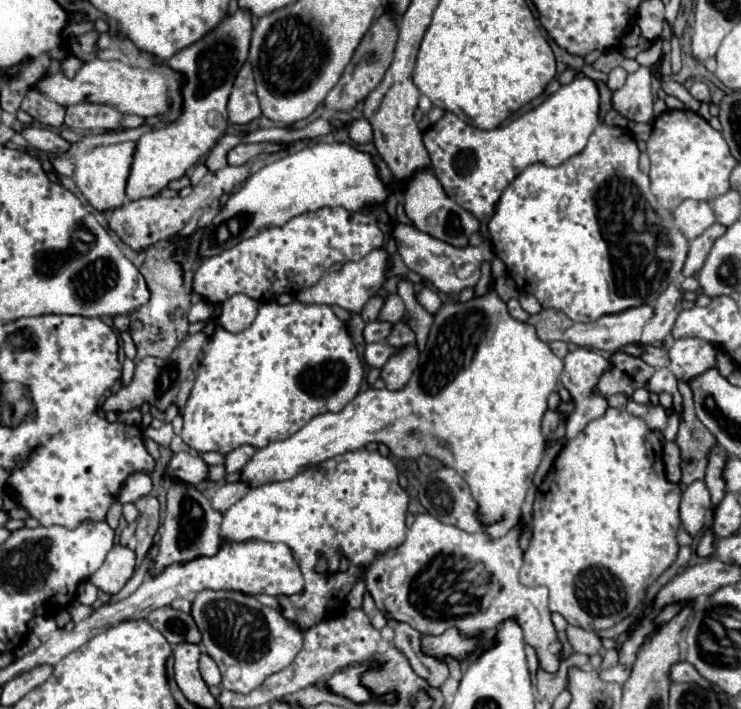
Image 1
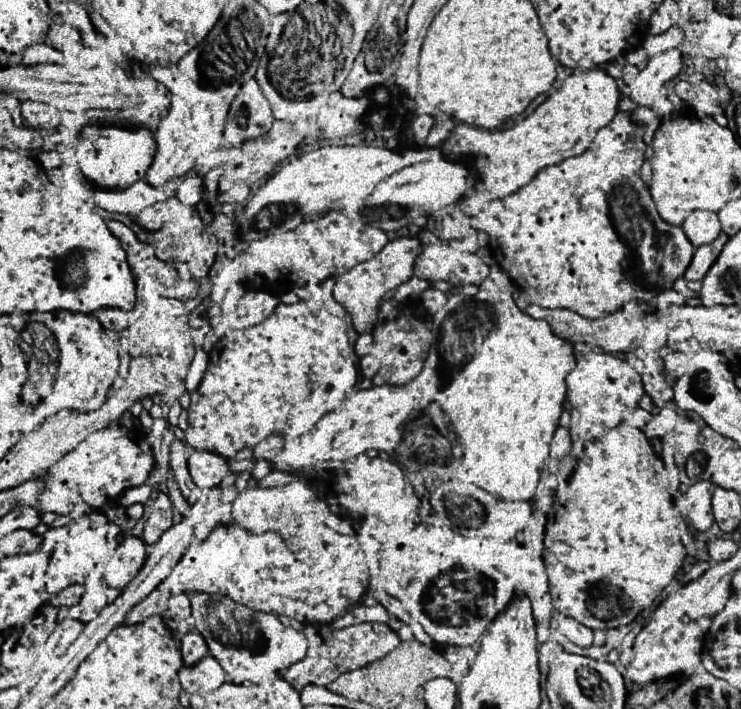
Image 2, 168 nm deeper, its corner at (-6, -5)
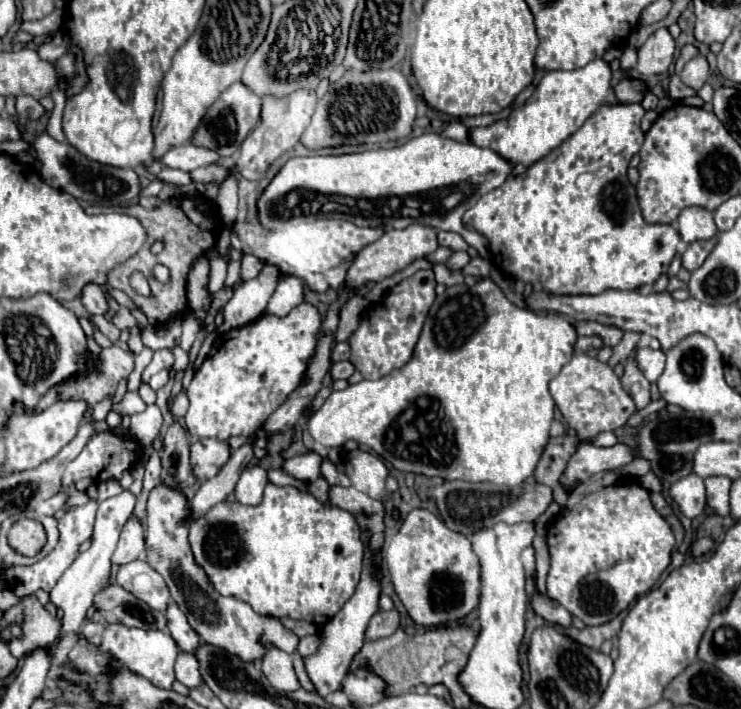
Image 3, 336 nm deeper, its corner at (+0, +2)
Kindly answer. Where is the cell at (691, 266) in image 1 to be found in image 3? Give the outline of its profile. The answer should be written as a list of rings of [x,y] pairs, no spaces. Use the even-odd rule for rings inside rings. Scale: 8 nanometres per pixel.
[[[716,236],[710,238],[710,240],[696,240],[692,244],[688,244],[686,252],[682,254],[682,266],[688,270],[688,272],[694,272],[696,268],[702,266],[702,262],[706,260],[706,256],[712,252],[712,248],[716,246]]]

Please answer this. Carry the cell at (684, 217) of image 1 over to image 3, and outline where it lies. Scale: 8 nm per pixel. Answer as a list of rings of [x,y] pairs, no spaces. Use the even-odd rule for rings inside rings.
[[[690,206],[682,210],[678,216],[678,232],[684,242],[696,242],[696,240],[710,240],[716,236],[716,224],[710,210],[702,210],[700,206]]]

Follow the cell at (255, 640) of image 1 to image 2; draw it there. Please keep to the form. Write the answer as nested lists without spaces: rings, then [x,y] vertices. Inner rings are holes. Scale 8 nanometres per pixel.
[[[188,593],[192,605],[194,631],[198,631],[212,657],[220,663],[232,683],[260,683],[280,671],[286,671],[290,665],[306,657],[308,639],[302,631],[284,627],[280,619],[272,613],[256,613],[230,597],[208,595],[208,593]]]

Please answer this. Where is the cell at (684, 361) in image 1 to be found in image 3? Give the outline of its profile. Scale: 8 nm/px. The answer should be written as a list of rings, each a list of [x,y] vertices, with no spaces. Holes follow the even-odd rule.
[[[640,348],[636,352],[636,360],[640,370],[650,382],[656,382],[666,368],[666,354],[662,350],[652,350],[652,348]]]

